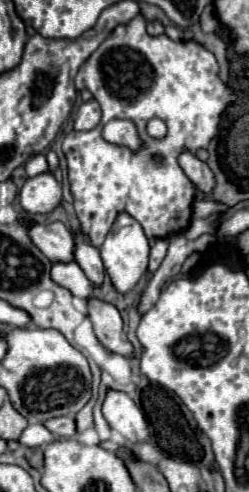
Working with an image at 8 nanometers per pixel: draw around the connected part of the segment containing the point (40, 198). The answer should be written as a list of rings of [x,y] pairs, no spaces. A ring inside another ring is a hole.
[[[46,171],[36,177],[28,177],[20,189],[20,205],[28,213],[50,213],[62,201],[62,187],[56,177]]]

